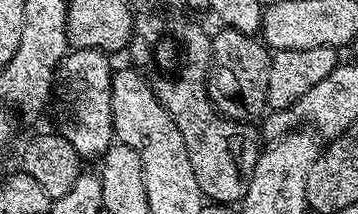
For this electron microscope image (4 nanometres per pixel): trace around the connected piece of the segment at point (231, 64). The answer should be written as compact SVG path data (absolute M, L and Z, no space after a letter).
M225 26L219 29L218 33L213 33L210 42L210 75L206 77L206 93L219 112L224 113L229 120L257 121L268 108L266 99L271 49L251 33Z

